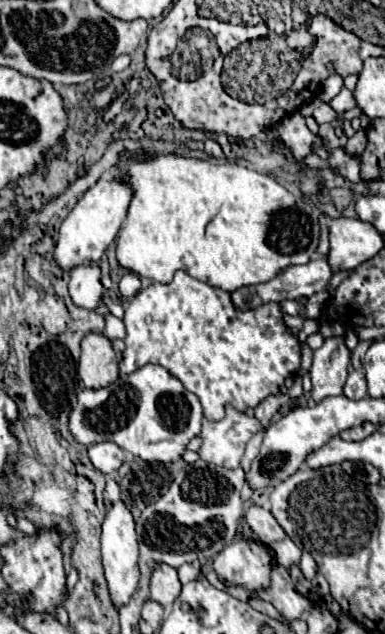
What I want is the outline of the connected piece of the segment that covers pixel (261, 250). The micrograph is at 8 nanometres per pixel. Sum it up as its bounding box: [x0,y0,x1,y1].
[115,152,319,292]

